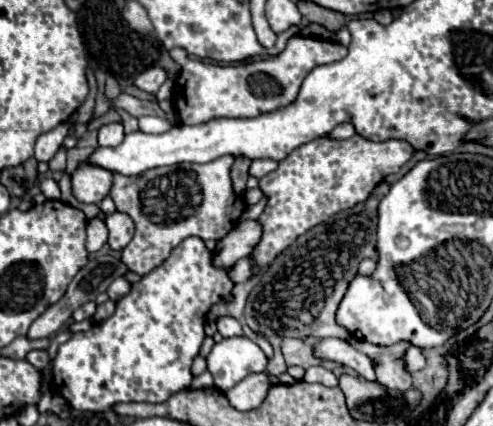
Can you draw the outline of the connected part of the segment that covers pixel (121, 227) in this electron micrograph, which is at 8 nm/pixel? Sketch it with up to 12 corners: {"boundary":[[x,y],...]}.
{"boundary":[[126,213],[106,217],[108,245],[122,251],[134,237],[134,221]]}

